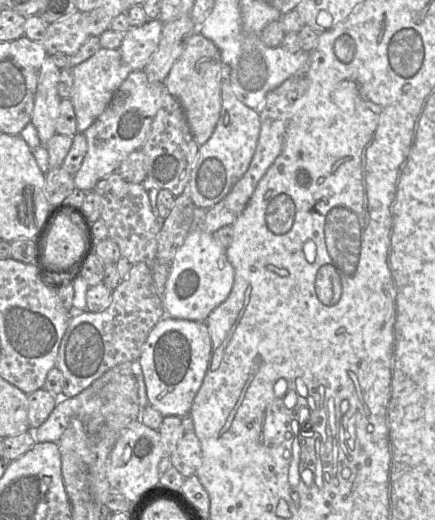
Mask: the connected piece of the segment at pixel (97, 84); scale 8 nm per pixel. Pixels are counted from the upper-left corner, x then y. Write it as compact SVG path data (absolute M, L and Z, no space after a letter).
M100 48L86 61L73 68L74 83L69 97L72 101L77 131L85 130L103 113L111 102L119 86L132 70L125 64L119 49Z

